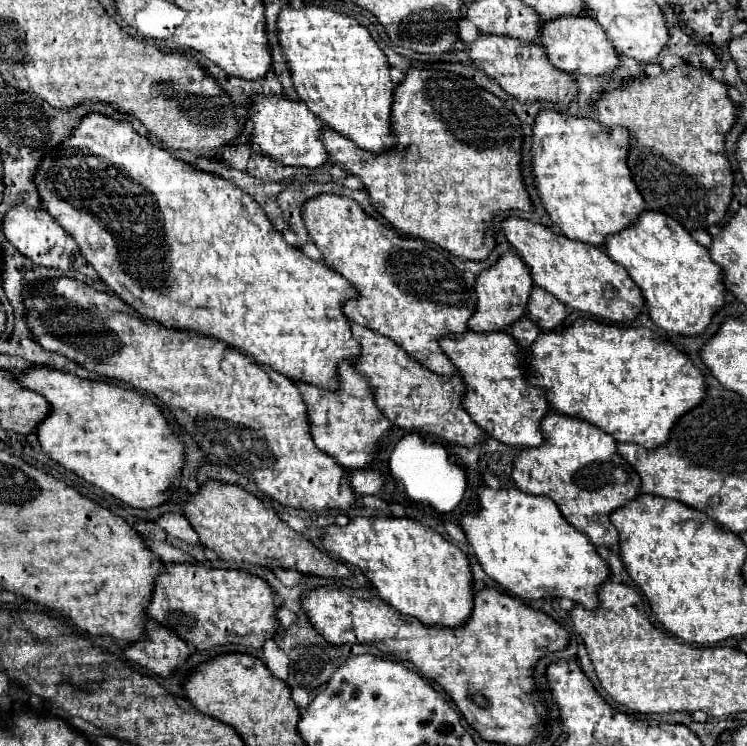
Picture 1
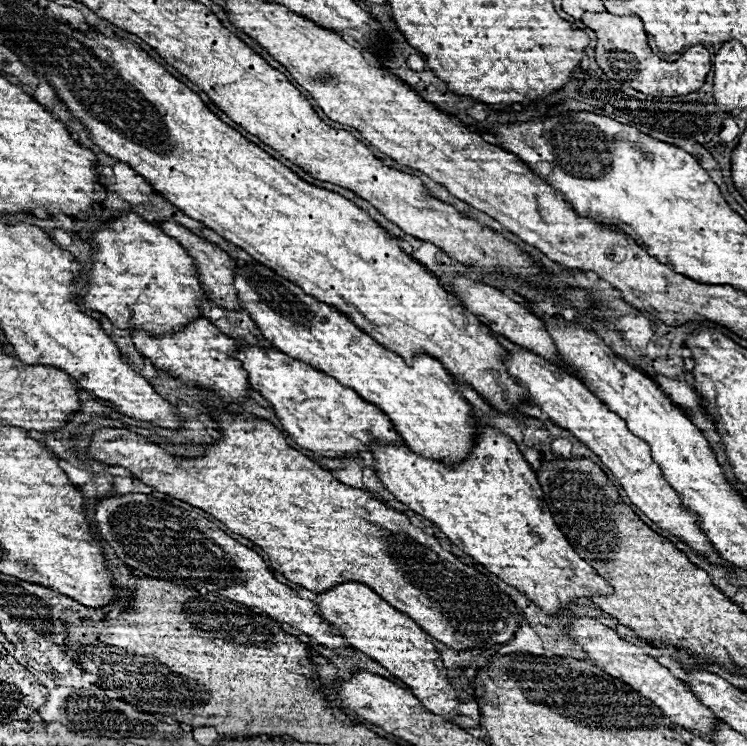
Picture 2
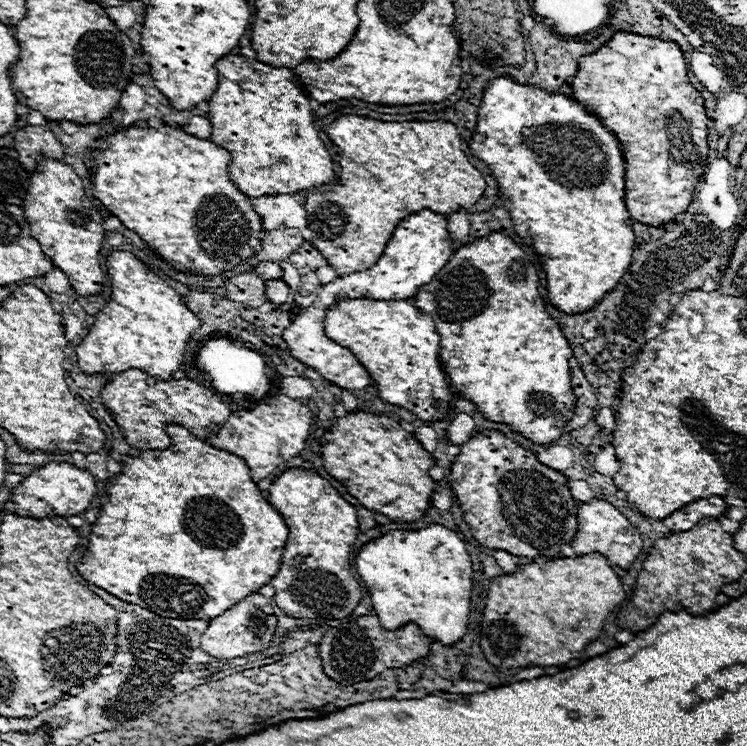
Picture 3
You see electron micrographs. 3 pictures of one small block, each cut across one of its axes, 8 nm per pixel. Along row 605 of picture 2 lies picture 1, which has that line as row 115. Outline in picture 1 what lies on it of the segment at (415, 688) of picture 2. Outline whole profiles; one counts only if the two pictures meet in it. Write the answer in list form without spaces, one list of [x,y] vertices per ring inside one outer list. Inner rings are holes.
[[[304,4],[302,8],[282,6],[276,26],[280,48],[300,100],[324,124],[354,140],[360,148],[370,152],[394,148],[396,142],[390,132],[394,82],[388,74],[390,64],[370,32],[350,16],[312,4]]]

